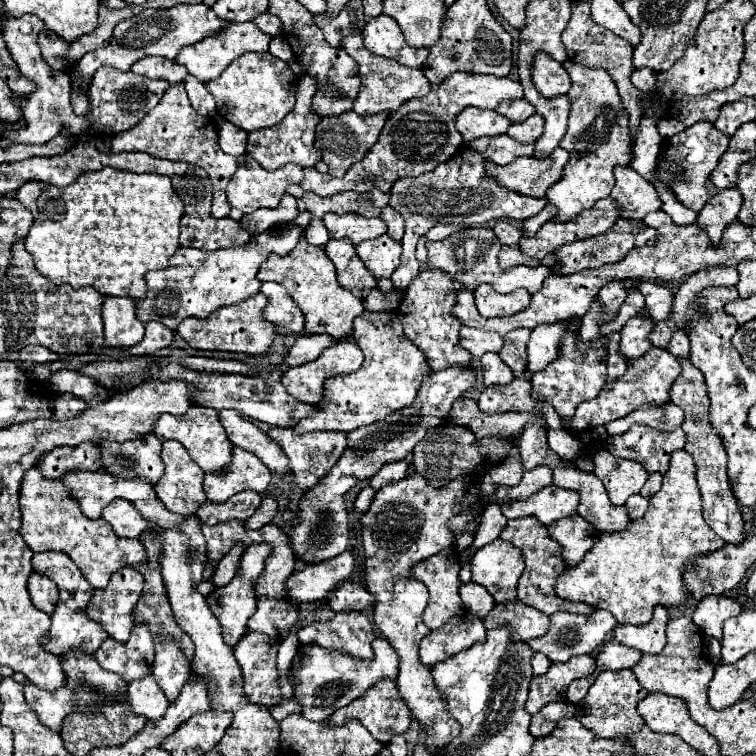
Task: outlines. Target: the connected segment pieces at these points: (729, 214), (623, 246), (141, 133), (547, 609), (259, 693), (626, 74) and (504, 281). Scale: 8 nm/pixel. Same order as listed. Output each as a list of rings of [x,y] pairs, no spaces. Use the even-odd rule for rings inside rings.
[[[736,188],[720,190],[714,198],[710,198],[704,208],[698,212],[698,228],[704,230],[714,246],[720,246],[722,232],[736,220],[736,214],[742,206],[742,194]]]
[[[618,218],[612,230],[600,236],[564,244],[558,250],[554,274],[574,274],[586,268],[600,268],[602,264],[620,262],[634,248],[636,232],[642,228],[644,224],[640,220]]]
[[[182,84],[170,86],[156,108],[152,108],[140,124],[136,124],[132,130],[126,130],[124,134],[116,134],[112,138],[112,152],[146,152],[156,158],[166,160],[180,160],[190,162],[196,166],[202,166],[214,186],[214,198],[212,198],[212,218],[224,218],[230,212],[228,200],[226,200],[226,186],[236,172],[236,156],[230,156],[220,150],[218,146],[218,132],[210,118],[196,114],[196,110],[190,104],[190,98]]]
[[[528,516],[528,518],[518,518],[518,520],[508,520],[508,526],[502,530],[500,534],[502,540],[512,542],[524,556],[526,560],[526,568],[524,574],[518,580],[518,598],[528,604],[534,606],[536,610],[544,612],[544,614],[554,614],[554,612],[574,612],[574,614],[592,614],[592,606],[584,604],[584,602],[568,602],[564,598],[556,598],[554,592],[554,584],[558,574],[562,574],[566,570],[566,562],[562,560],[562,546],[550,536],[548,526],[540,524],[536,518]]]
[[[260,632],[244,634],[234,648],[244,676],[246,698],[268,708],[280,702],[276,686],[276,650],[278,644]]]
[[[574,2],[572,4],[572,18],[570,18],[566,30],[562,32],[562,42],[564,42],[566,52],[568,52],[572,62],[578,62],[578,64],[588,66],[588,68],[604,68],[612,76],[612,80],[618,86],[618,94],[624,102],[624,108],[628,110],[628,116],[630,116],[630,136],[632,136],[632,140],[636,140],[640,120],[642,120],[642,106],[640,106],[642,92],[638,92],[630,82],[630,74],[634,72],[634,66],[632,66],[634,46],[628,40],[618,38],[610,30],[604,30],[602,26],[598,26],[592,20],[590,6],[586,2]]]
[[[468,228],[468,230],[460,230],[452,236],[448,236],[448,240],[442,242],[426,242],[428,248],[428,268],[440,268],[446,270],[448,274],[452,274],[452,280],[468,286],[468,288],[478,288],[480,284],[488,282],[494,286],[496,292],[508,294],[514,292],[518,288],[526,288],[530,294],[538,292],[542,288],[542,282],[546,276],[552,274],[552,270],[548,266],[526,266],[526,264],[518,264],[512,268],[502,268],[498,262],[498,254],[502,244],[496,242],[496,234],[492,228]]]

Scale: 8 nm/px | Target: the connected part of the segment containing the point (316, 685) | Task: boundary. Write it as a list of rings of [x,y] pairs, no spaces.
[[[376,638],[374,644],[374,660],[370,662],[360,662],[356,658],[350,658],[348,654],[342,652],[330,652],[318,644],[306,644],[300,646],[294,662],[292,662],[292,674],[296,678],[294,684],[294,694],[296,700],[302,706],[302,716],[308,720],[328,720],[334,710],[348,706],[352,700],[356,700],[368,686],[374,686],[382,678],[396,678],[398,670],[398,658],[388,640]]]

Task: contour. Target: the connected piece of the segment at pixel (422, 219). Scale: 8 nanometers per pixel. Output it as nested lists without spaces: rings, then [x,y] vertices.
[[[462,146],[450,160],[440,162],[432,172],[422,174],[420,178],[400,178],[392,186],[390,206],[398,210],[406,220],[406,232],[402,236],[402,260],[400,266],[392,274],[392,284],[398,290],[406,290],[412,282],[412,278],[418,276],[418,260],[414,256],[416,242],[420,236],[424,236],[432,226],[444,222],[444,224],[470,224],[480,226],[490,220],[498,218],[512,218],[512,220],[526,220],[536,216],[546,204],[544,200],[524,196],[520,192],[506,190],[498,184],[494,176],[486,174],[484,168],[484,156],[476,150],[470,150],[468,146]]]

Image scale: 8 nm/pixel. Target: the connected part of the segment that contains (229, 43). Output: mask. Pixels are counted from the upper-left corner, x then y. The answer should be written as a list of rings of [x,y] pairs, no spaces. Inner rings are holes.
[[[254,22],[232,24],[232,26],[222,28],[220,34],[214,34],[214,36],[204,38],[202,42],[184,46],[184,50],[180,50],[176,62],[182,64],[182,66],[186,66],[192,76],[196,76],[200,82],[206,84],[206,82],[210,82],[210,80],[214,80],[218,74],[222,74],[222,70],[224,70],[232,60],[236,60],[238,56],[242,56],[244,52],[266,52],[270,40],[272,40],[272,38],[270,38],[268,34],[264,34],[262,30],[258,30],[258,28],[254,26]]]

